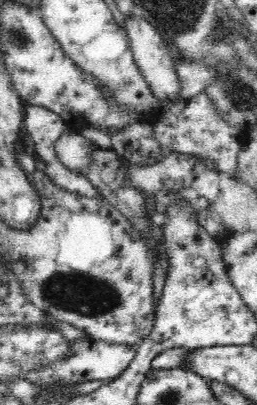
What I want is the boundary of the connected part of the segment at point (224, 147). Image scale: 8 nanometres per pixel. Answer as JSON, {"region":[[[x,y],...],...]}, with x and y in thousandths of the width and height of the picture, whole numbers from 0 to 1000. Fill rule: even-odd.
{"region":[[[794,227],[735,244],[704,244],[595,309],[591,326],[611,351],[661,375],[681,373],[724,383],[778,385],[809,395],[813,415],[848,427],[914,435],[922,390],[938,370],[930,326],[883,309],[864,281],[840,274],[840,249],[821,247]]]}

